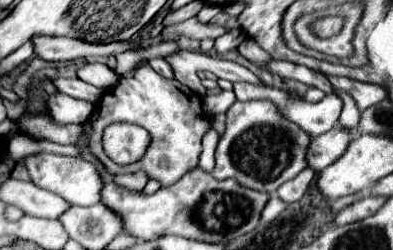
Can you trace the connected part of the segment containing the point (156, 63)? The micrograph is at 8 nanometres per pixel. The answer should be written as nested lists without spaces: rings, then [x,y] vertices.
[[[160,57],[150,59],[148,63],[150,63],[150,67],[152,67],[156,73],[160,73],[162,77],[168,77],[168,79],[170,79],[170,77],[174,75],[174,73],[172,73],[172,67],[170,67],[170,65],[168,65],[164,59],[160,59]]]

